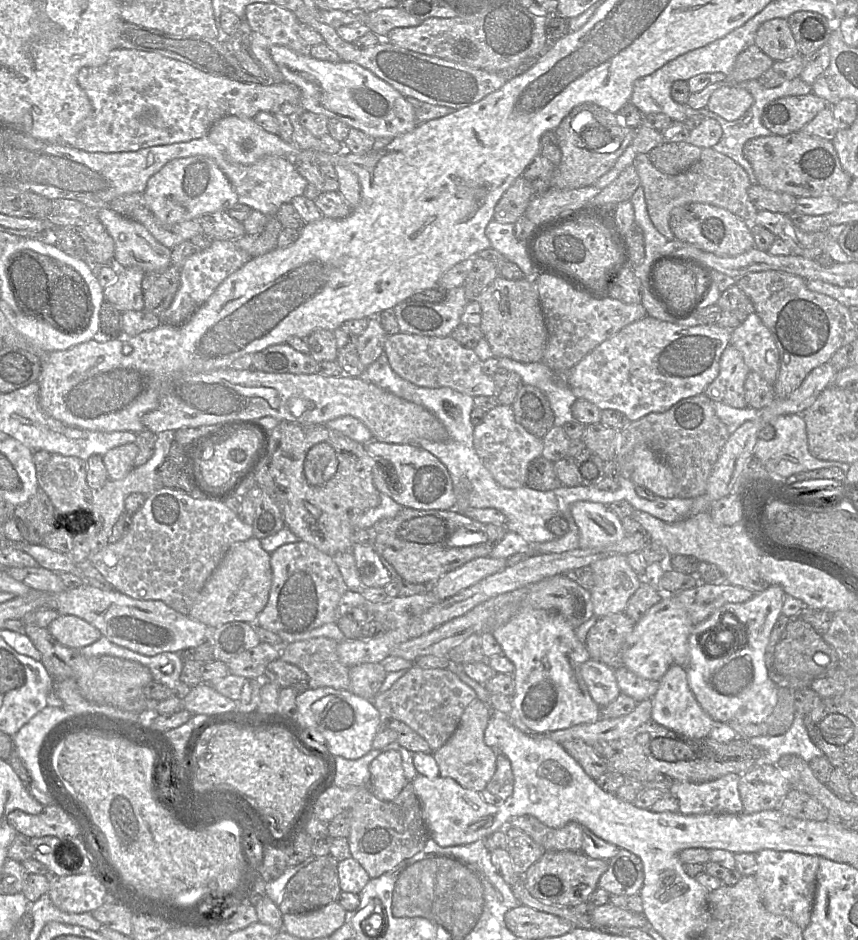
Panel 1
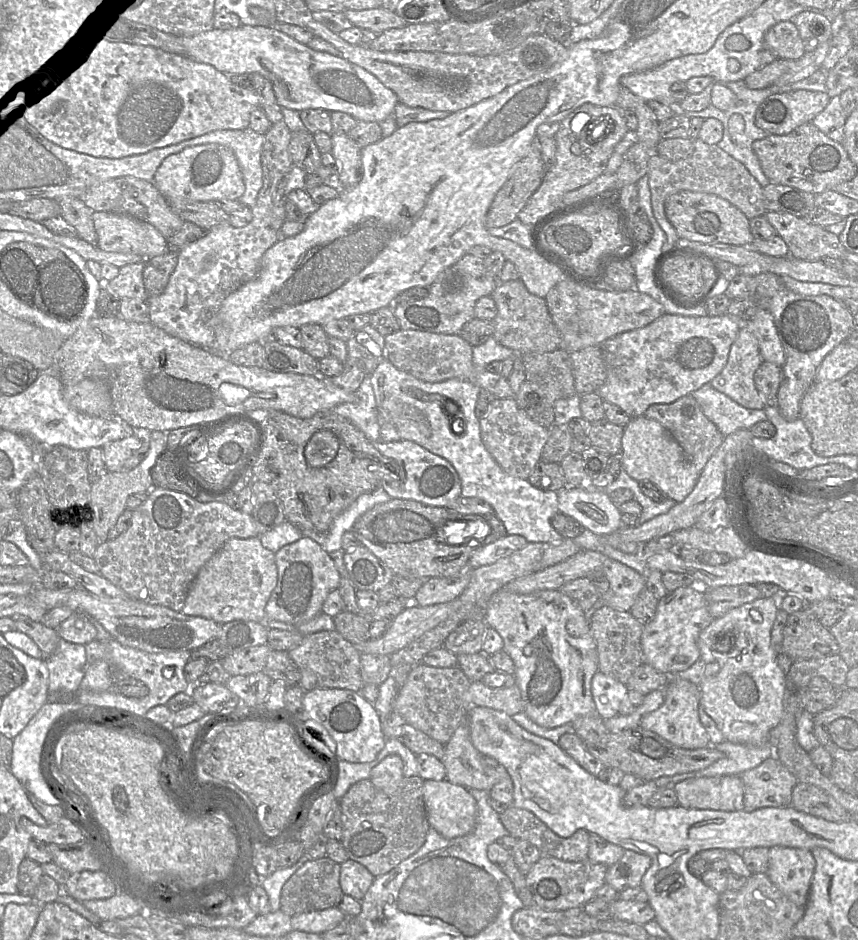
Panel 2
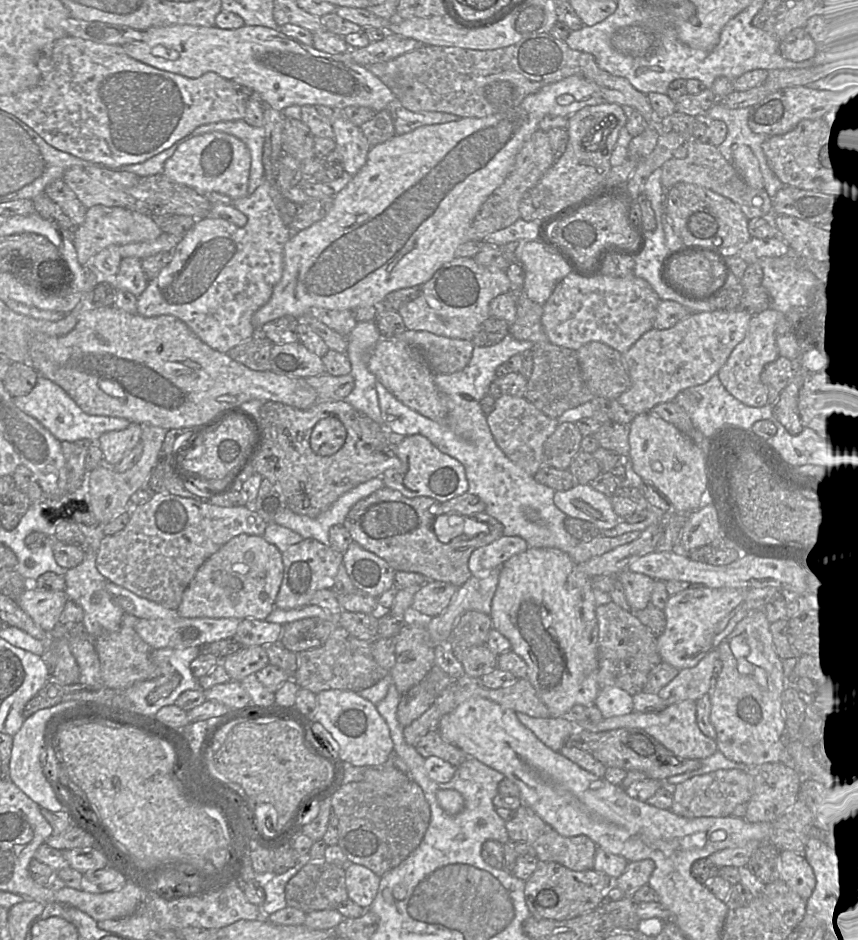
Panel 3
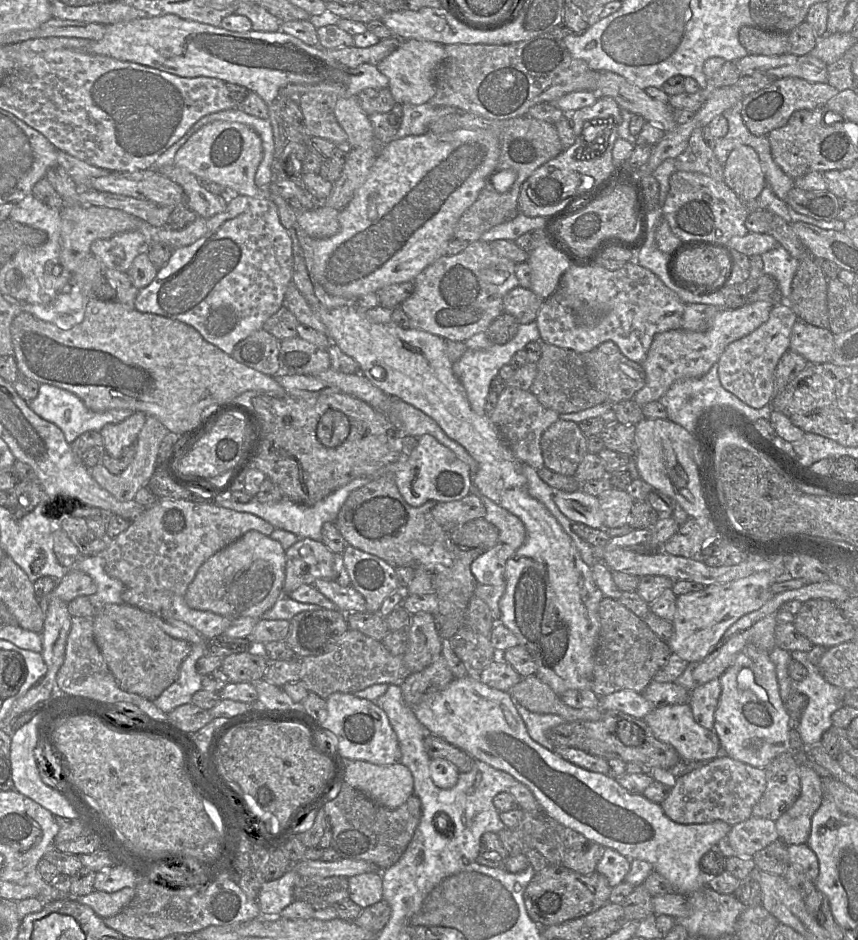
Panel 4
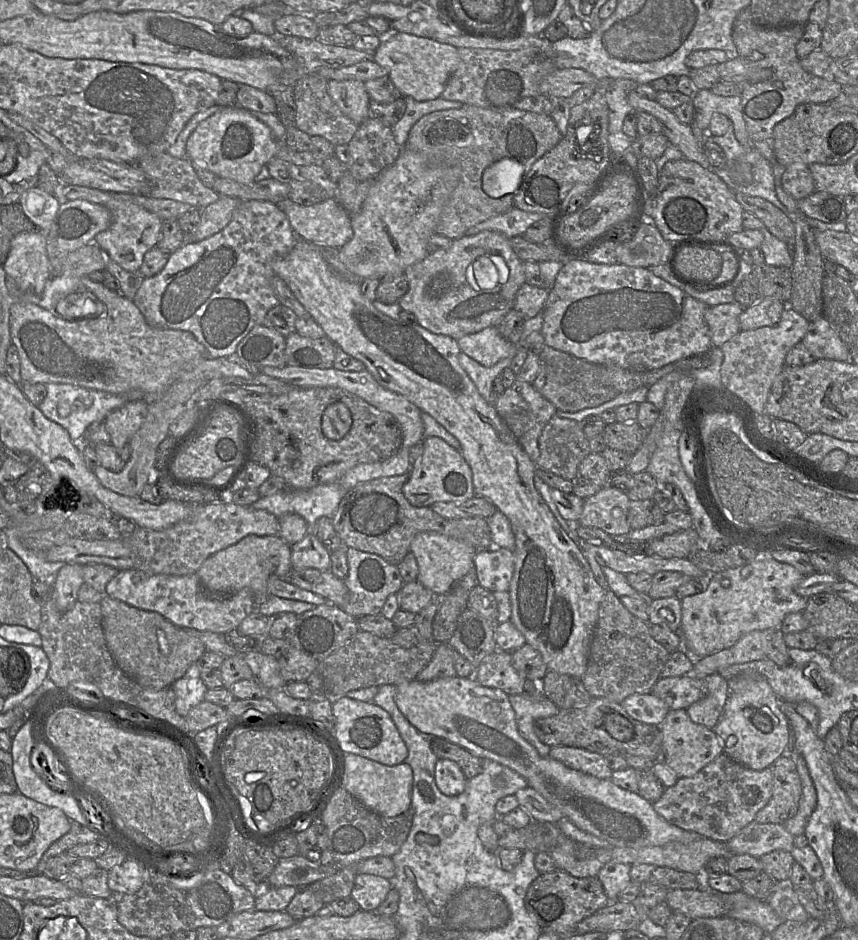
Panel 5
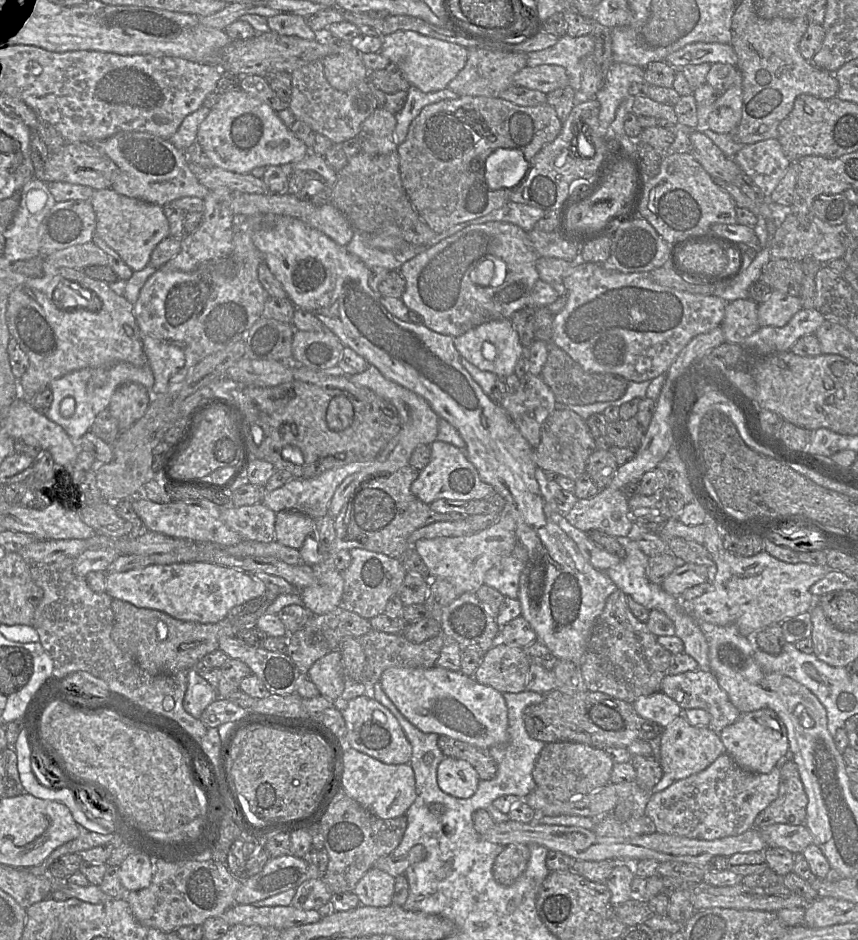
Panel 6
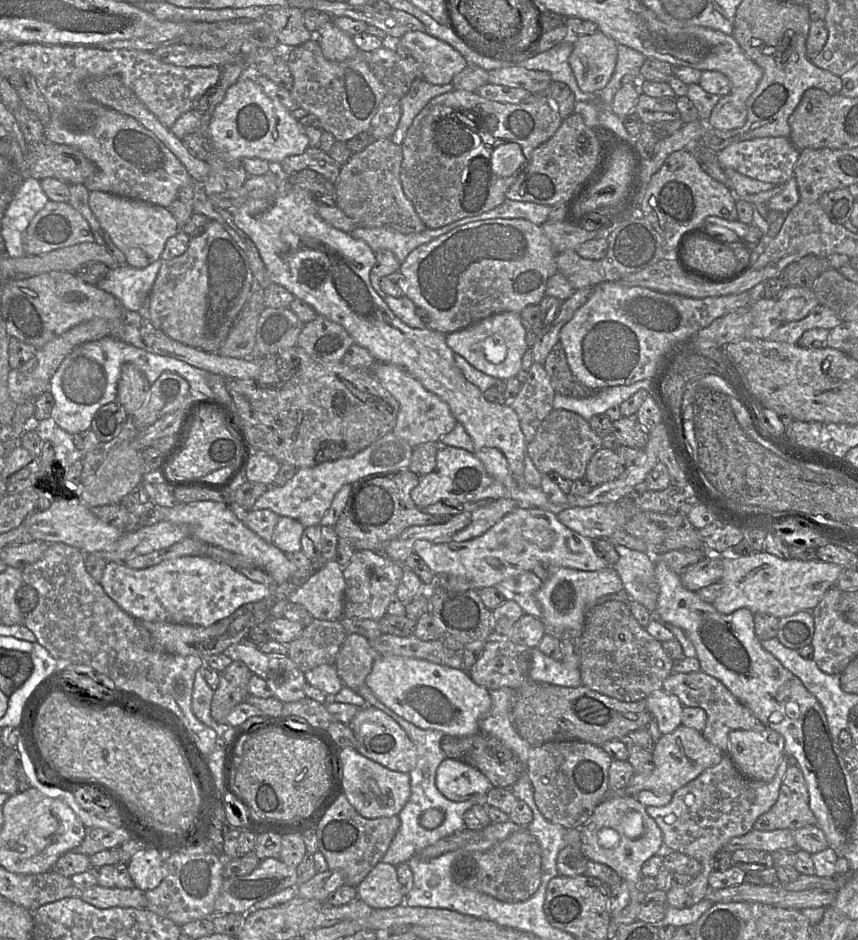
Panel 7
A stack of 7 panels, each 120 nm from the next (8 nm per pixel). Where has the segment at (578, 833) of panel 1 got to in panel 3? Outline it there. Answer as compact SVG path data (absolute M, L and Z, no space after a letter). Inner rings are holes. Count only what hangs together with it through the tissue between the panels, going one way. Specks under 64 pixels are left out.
M522 804L515 817L505 822L510 841L522 841L531 845L540 862L556 862L574 871L593 869L597 845L587 836L564 837L547 824L530 807Z

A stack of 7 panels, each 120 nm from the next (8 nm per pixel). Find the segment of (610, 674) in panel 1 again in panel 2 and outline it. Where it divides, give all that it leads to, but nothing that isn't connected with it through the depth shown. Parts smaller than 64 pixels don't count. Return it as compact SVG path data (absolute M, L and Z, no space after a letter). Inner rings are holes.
M597 671L592 678L591 691L596 714L605 720L619 715L619 706L629 689L613 677Z

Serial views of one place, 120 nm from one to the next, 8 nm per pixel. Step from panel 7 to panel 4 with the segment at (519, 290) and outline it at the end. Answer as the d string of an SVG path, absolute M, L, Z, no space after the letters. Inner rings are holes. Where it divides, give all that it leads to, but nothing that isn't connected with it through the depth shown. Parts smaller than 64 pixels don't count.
M485 241L470 242L459 254L442 256L420 272L413 281L414 291L400 308L410 320L410 328L437 335L444 340L464 342L473 335L486 332L490 323L503 313L503 298L519 286L515 274L516 263L499 256Z

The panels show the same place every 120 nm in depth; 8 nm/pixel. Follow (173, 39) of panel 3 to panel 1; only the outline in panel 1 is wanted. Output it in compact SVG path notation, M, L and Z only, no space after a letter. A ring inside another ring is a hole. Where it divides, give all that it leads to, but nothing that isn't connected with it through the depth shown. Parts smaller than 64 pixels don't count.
M272 46L269 53L279 68L284 82L296 85L305 112L322 114L346 123L369 136L395 138L416 127L415 111L393 86L367 68L354 62L330 62L301 54L285 46Z

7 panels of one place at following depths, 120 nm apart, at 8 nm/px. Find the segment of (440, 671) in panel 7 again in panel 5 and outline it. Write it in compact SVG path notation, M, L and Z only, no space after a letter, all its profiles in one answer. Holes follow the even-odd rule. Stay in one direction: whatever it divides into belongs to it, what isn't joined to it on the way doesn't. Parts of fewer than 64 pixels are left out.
M459 676L438 678L428 682L415 679L396 685L395 703L406 719L419 731L461 746L478 758L490 759L509 767L523 776L529 787L557 807L566 819L572 821L579 829L607 841L611 846L642 848L663 846L670 842L688 844L704 838L696 832L668 823L655 812L651 802L636 792L615 785L611 779L599 779L573 770L548 756L542 757L535 747L520 735L509 695L500 689L484 687L474 678Z

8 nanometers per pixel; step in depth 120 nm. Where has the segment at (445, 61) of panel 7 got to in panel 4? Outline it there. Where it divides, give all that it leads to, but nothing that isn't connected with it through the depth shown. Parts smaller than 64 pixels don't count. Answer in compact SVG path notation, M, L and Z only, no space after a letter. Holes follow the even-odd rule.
M408 39L382 59L377 68L389 79L389 89L398 104L421 105L428 102L436 92L436 71L445 58L443 44L433 41Z

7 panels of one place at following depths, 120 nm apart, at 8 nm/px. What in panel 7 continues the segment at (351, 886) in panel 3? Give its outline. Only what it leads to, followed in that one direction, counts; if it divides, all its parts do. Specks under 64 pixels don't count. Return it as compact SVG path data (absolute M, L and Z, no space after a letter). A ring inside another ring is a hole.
M379 862L357 886L358 898L373 909L393 908L405 901L397 866Z

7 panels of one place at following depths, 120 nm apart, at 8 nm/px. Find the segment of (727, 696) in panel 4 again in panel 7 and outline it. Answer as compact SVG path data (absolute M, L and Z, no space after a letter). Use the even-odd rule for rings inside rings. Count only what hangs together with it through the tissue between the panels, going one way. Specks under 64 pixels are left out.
M769 727L762 730L734 730L729 734L728 755L748 778L769 782L785 755L785 740Z

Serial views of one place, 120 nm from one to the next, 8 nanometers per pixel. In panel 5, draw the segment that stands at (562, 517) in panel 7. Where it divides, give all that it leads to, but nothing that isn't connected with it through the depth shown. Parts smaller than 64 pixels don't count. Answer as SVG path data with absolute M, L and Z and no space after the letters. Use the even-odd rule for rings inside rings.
M603 485L600 491L584 500L577 523L599 528L610 536L626 535L631 531L627 522L629 503L628 494Z

